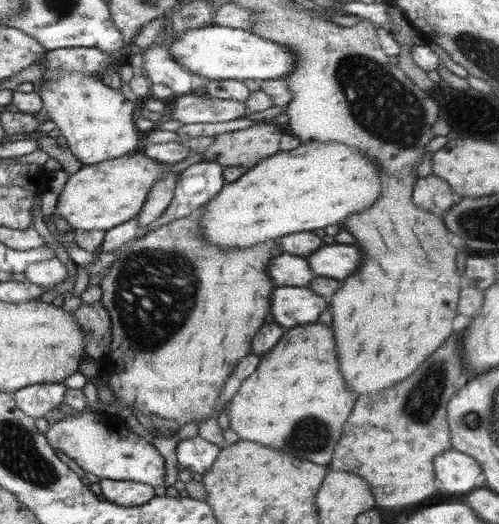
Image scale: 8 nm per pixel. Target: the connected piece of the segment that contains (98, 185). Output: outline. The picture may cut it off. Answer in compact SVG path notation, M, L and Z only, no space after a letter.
M134 152L98 164L83 165L76 174L69 175L57 198L53 216L64 218L74 230L114 229L138 217L152 184L156 184L156 180L162 180L164 172L172 170L180 173L188 166L190 162L185 159L184 162L166 164Z

